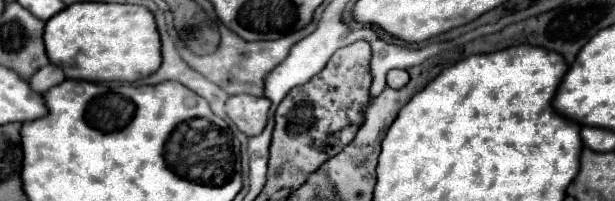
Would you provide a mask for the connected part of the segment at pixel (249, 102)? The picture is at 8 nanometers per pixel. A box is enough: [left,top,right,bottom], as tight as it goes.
[226,95,270,135]

